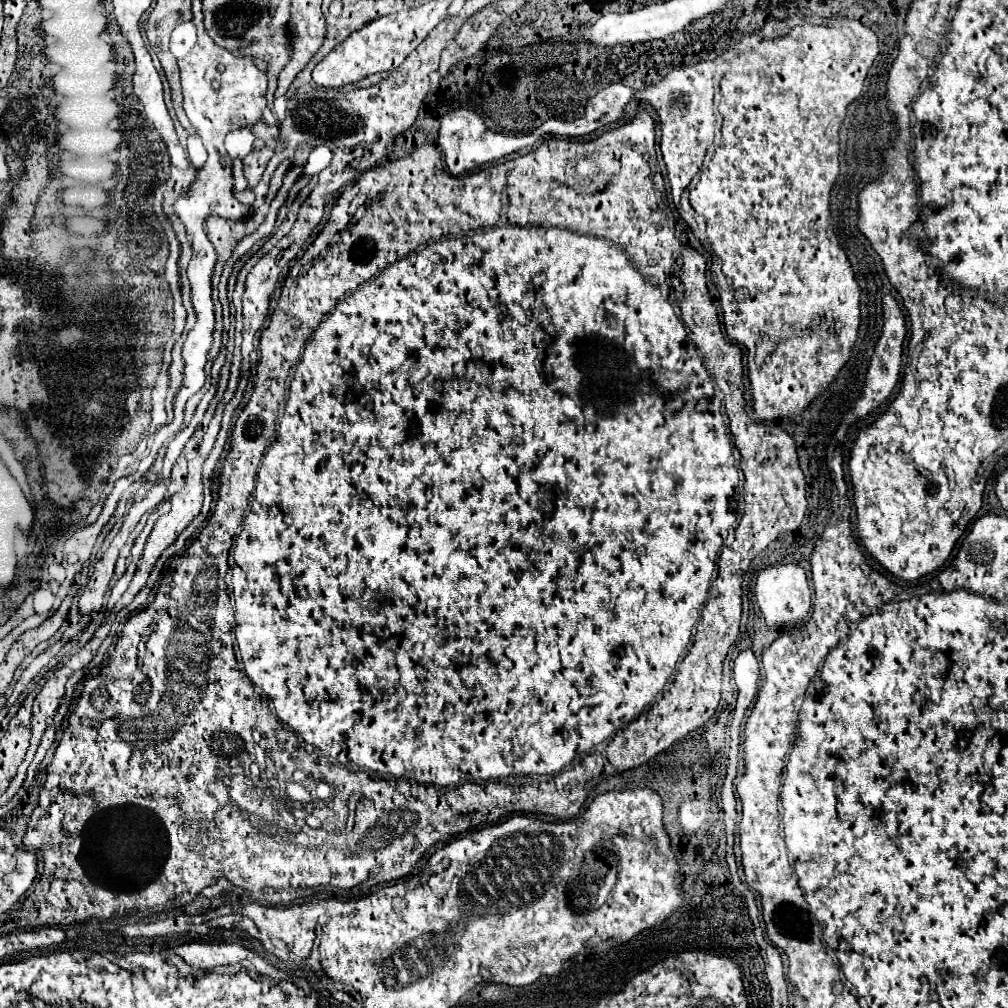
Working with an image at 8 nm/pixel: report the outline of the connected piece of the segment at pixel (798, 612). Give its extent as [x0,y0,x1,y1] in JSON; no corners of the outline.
[756,563,812,625]

